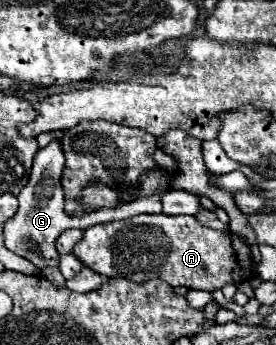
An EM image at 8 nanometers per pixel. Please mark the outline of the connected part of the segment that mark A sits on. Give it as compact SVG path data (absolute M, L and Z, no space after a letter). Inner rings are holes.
M138 214L120 222L96 224L84 230L84 238L74 246L74 256L94 272L108 278L128 278L146 282L160 278L170 286L188 286L192 290L214 292L224 284L246 282L254 276L250 262L250 246L232 232L218 232L202 226L194 216ZM114 240L116 240L116 272L114 272Z

